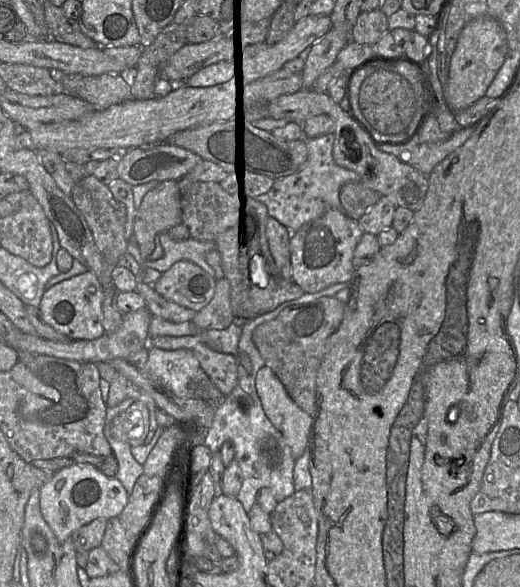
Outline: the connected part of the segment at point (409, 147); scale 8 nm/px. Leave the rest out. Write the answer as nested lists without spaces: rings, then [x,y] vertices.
[[[474,126],[465,127],[437,143],[422,142],[416,134],[409,139],[377,145],[382,152],[392,154],[423,174],[429,175],[438,163],[462,146],[473,131]]]

